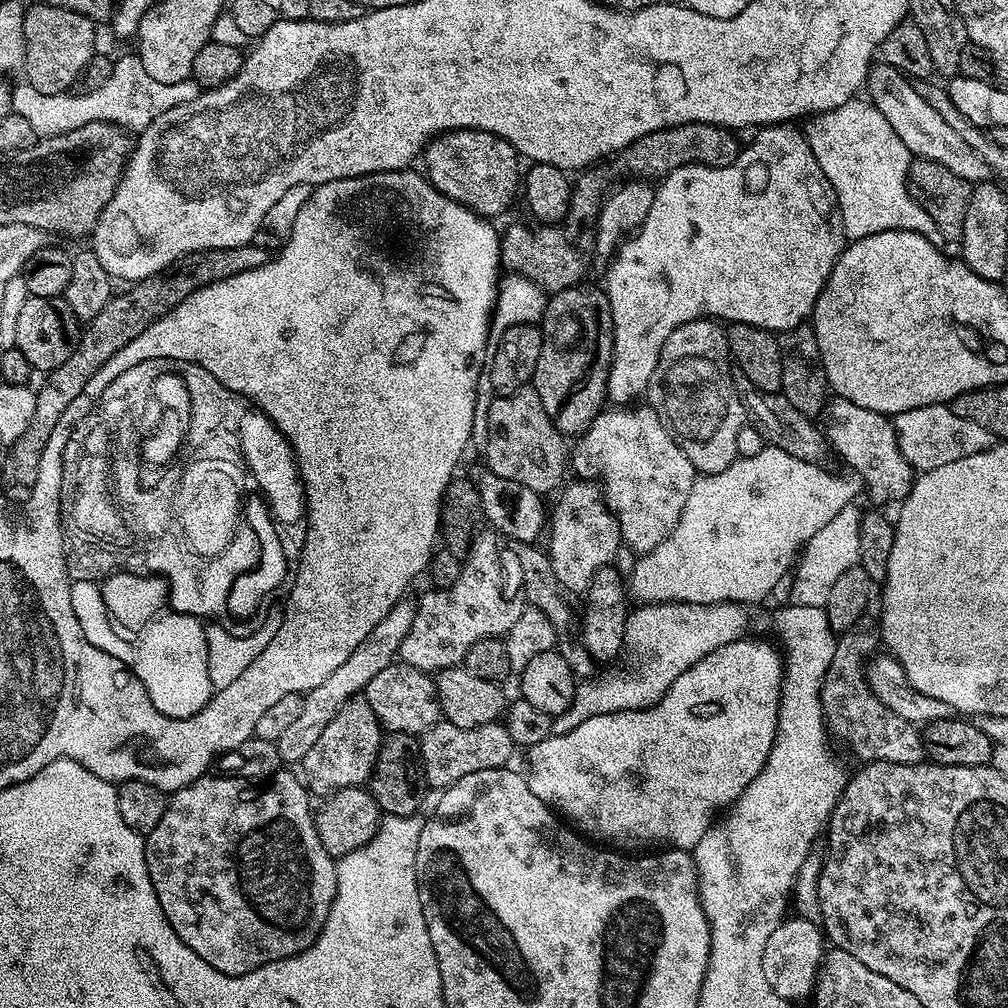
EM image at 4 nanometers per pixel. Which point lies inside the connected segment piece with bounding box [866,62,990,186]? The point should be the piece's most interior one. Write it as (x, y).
(928, 136)

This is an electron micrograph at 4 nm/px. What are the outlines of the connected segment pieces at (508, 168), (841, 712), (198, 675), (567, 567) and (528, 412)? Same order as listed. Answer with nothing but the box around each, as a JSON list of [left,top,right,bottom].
[[423,128,522,218],[820,623,926,764],[131,611,212,717],[546,482,622,594],[482,386,566,494]]

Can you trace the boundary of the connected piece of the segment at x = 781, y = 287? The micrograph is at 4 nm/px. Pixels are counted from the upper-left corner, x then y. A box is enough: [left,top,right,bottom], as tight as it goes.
[602,123,846,405]

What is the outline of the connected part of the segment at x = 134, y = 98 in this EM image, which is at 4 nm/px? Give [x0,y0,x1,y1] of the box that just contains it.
[12,54,201,138]

